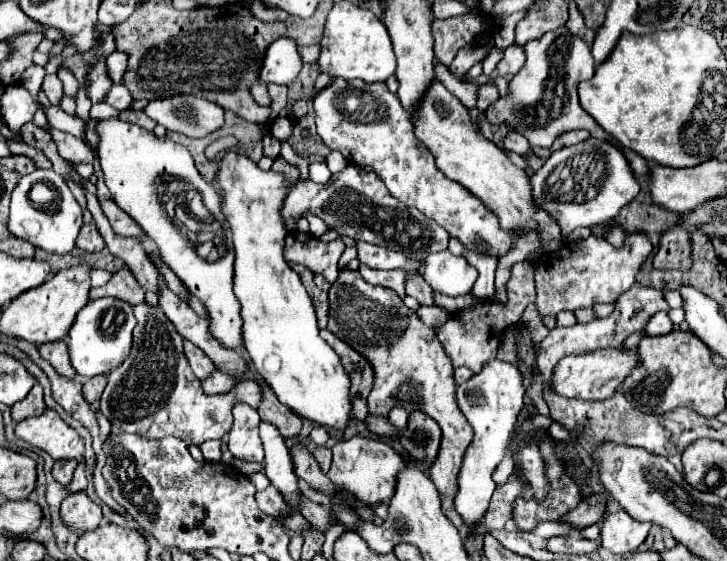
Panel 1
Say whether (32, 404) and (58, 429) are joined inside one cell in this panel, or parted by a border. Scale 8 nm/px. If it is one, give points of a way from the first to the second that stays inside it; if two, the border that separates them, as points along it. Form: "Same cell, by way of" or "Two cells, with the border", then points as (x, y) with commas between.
Two cells, with the border (15, 423), (22, 422), (22, 420), (26, 420), (26, 418), (41, 416), (44, 413), (44, 410), (47, 409)

